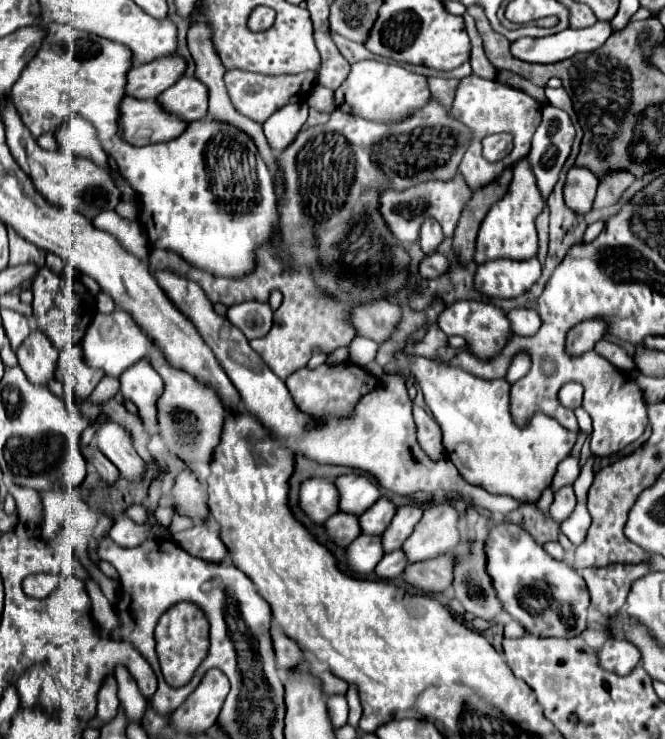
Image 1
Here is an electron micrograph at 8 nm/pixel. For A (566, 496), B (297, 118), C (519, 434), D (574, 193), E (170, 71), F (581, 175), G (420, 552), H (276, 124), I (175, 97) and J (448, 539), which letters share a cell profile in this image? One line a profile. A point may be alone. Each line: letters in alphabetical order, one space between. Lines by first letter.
A
B H
C
D F
E
G J
I

